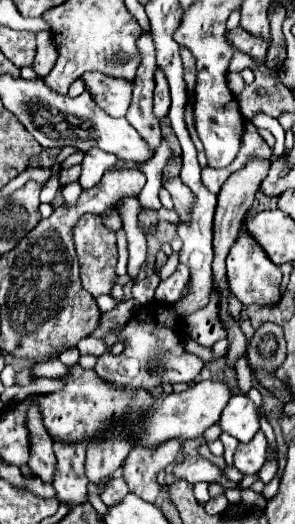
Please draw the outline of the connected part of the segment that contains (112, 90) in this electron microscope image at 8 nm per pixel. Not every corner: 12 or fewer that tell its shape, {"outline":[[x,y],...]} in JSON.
{"outline":[[101,72],[81,76],[109,116],[127,114],[133,84]]}

